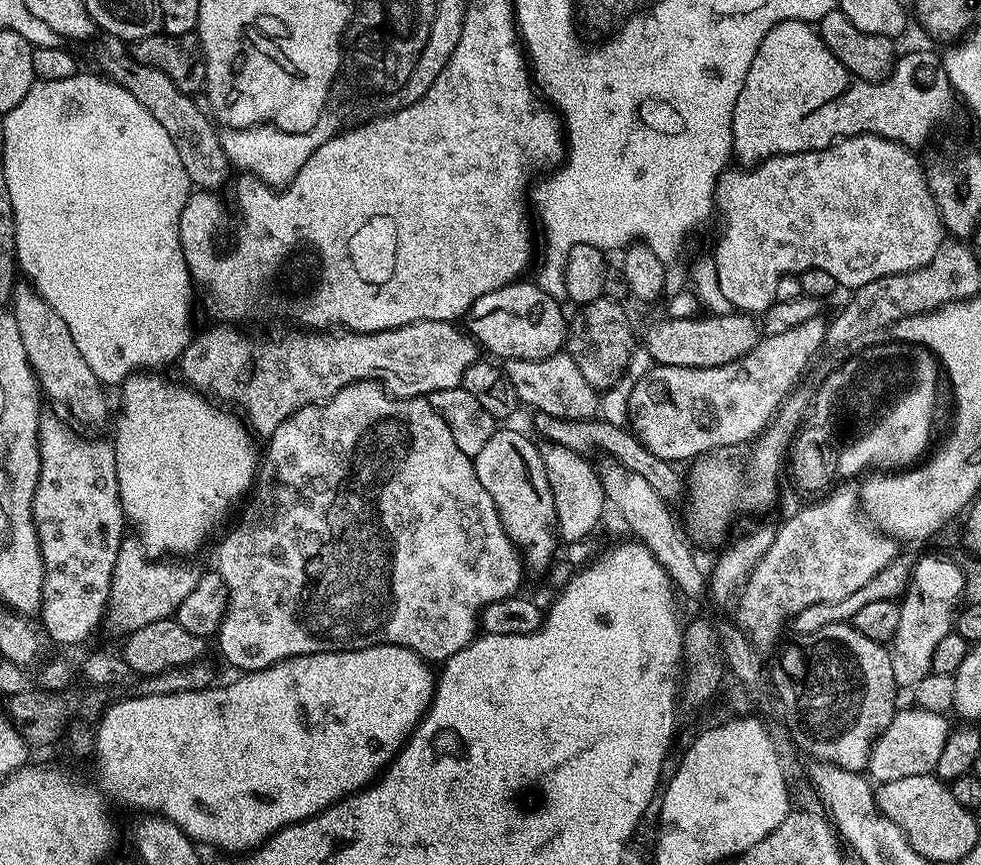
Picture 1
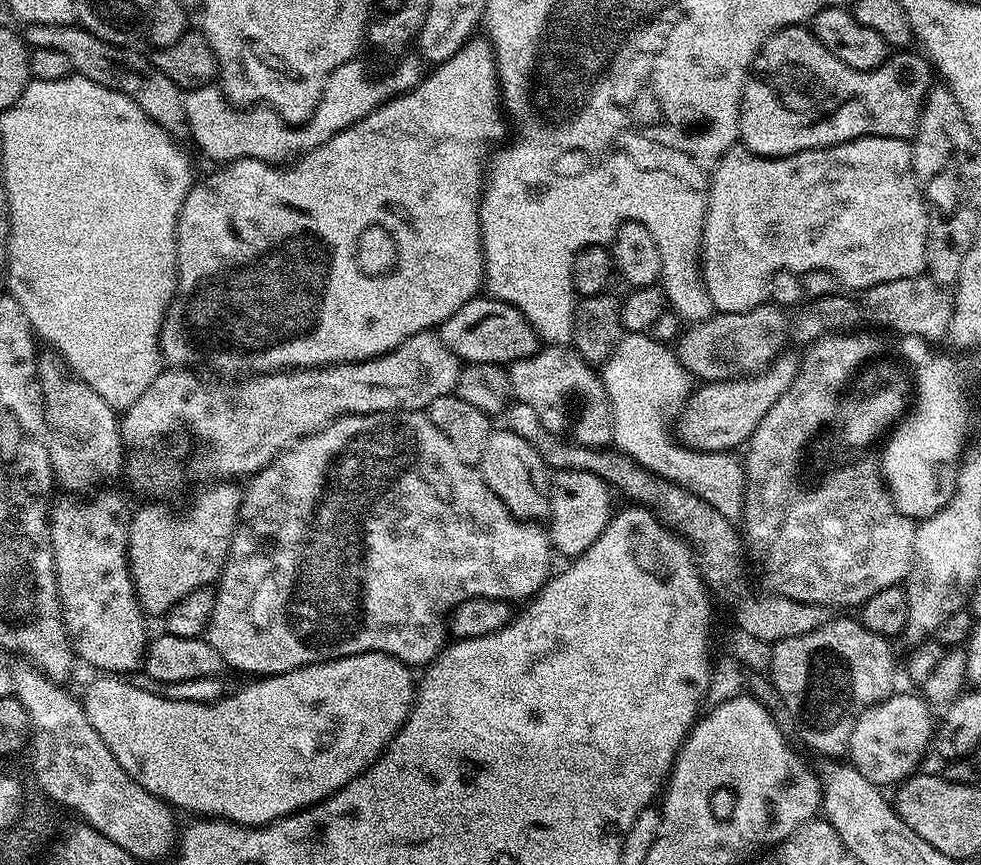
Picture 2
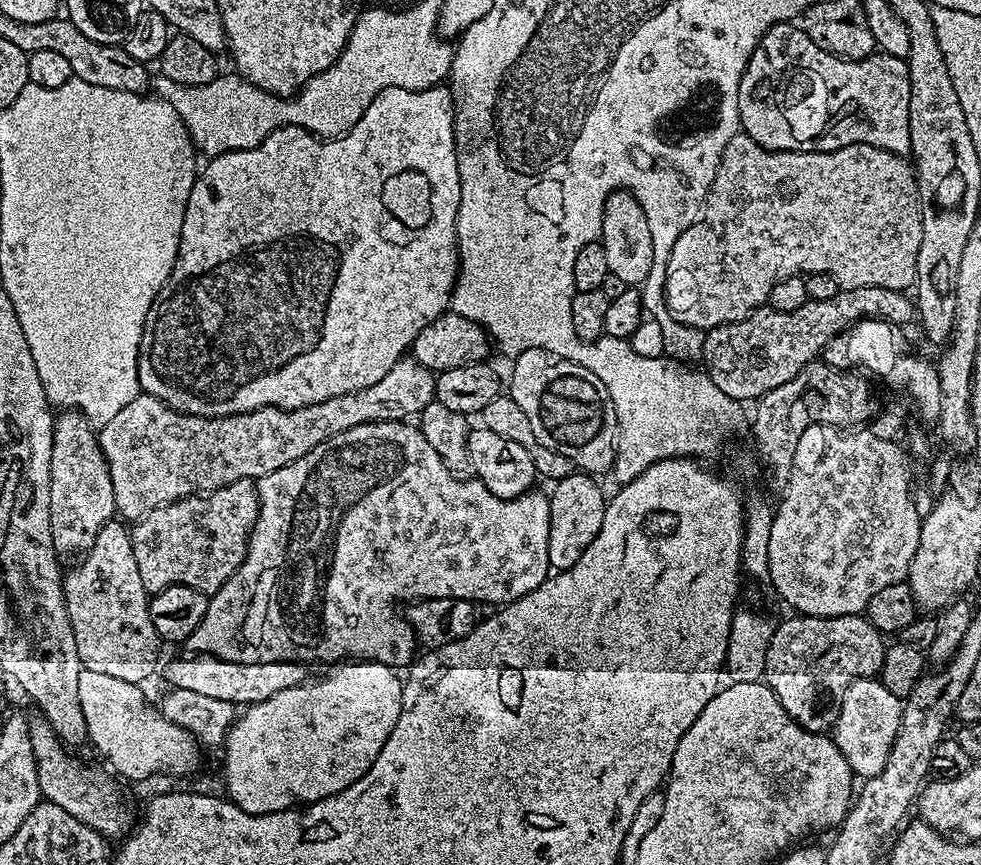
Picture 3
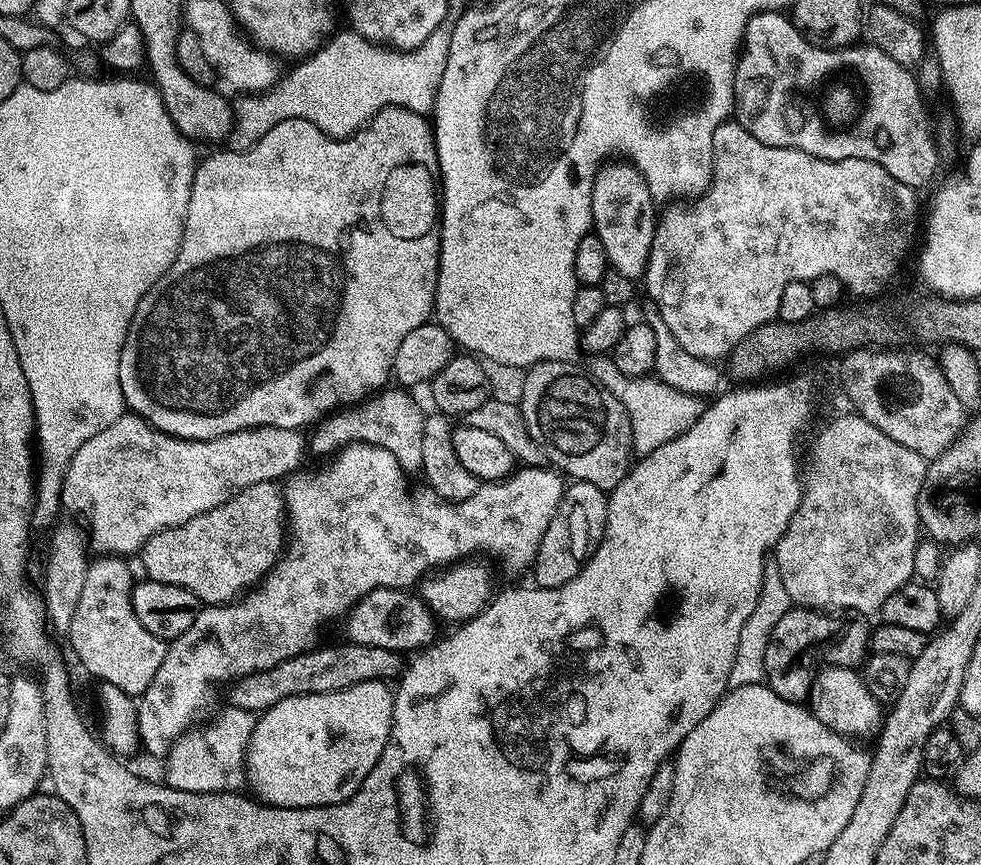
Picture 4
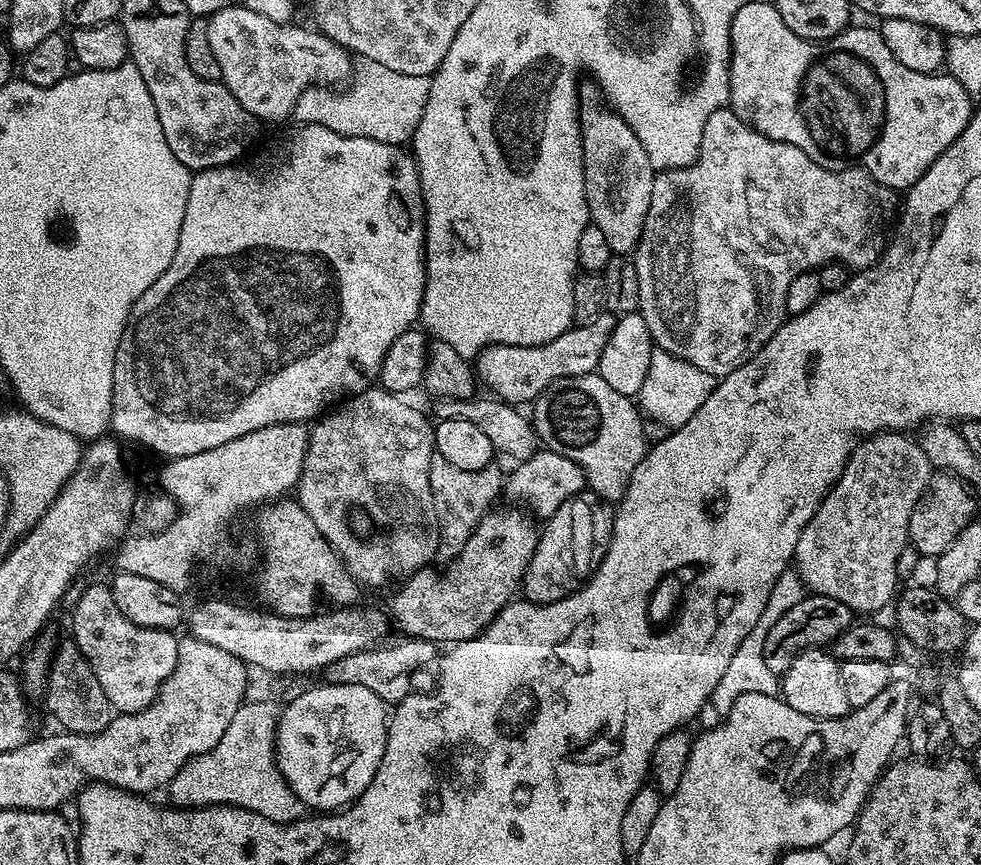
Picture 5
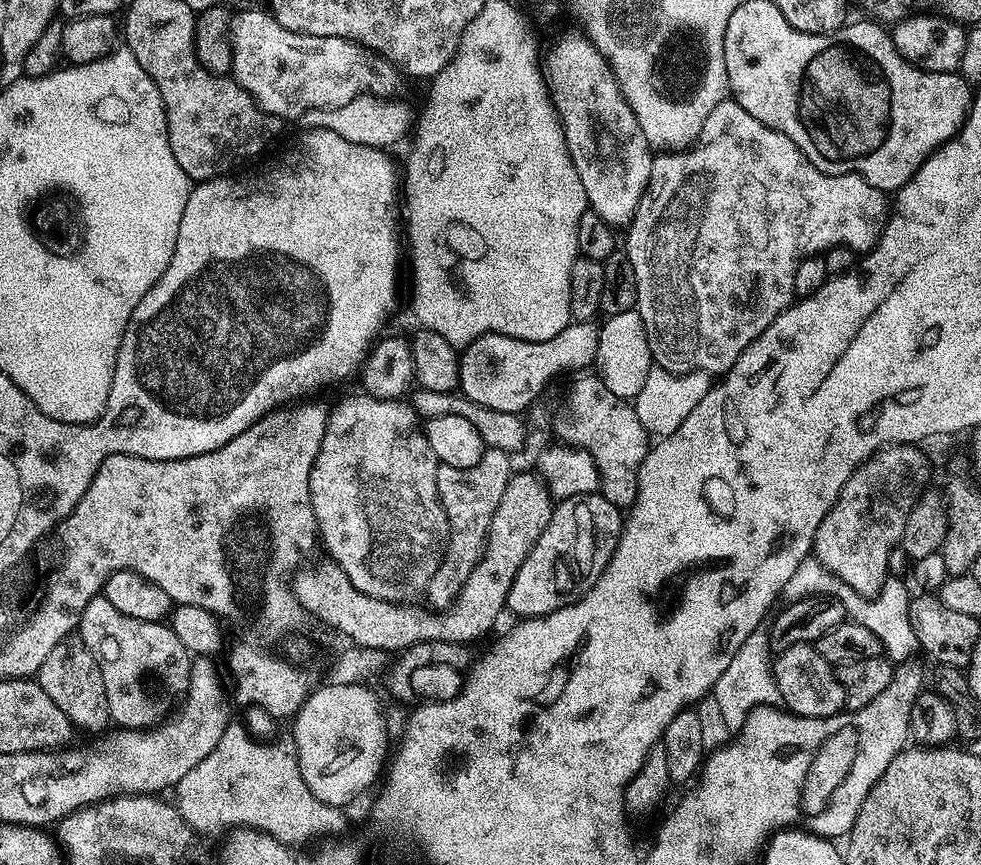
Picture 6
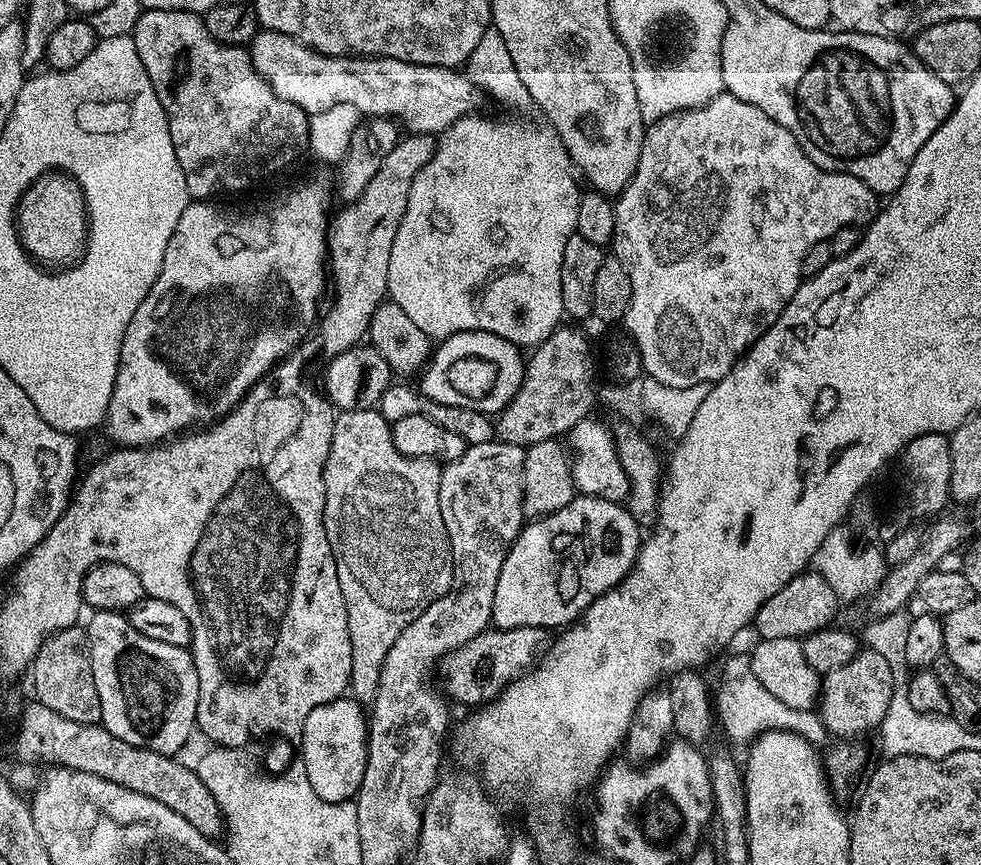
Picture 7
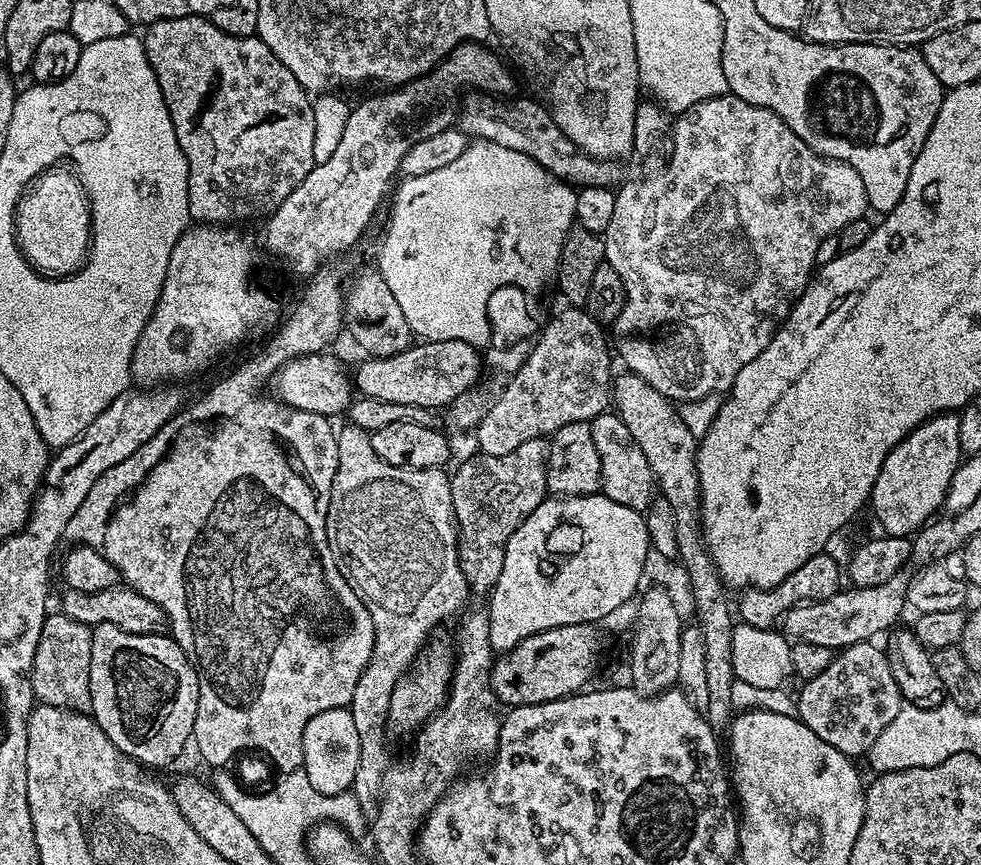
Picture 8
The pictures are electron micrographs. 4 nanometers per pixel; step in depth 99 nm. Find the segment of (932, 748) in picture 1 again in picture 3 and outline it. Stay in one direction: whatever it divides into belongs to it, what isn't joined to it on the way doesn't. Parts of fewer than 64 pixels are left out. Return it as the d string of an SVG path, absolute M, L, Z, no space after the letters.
M857 678L849 684L840 697L830 735L857 777L877 776L886 766L903 717L904 700L892 694L879 679Z

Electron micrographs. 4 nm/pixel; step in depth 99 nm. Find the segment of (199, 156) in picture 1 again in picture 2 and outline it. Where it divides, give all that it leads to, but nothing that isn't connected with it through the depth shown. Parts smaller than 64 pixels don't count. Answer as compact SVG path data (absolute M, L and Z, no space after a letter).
M29 24L23 29L22 35L31 49L59 50L70 59L72 69L77 75L97 82L100 86L106 86L107 89L113 88L117 92L126 94L147 117L162 126L170 136L180 138L180 135L187 133L183 93L166 74L162 74L153 66L149 57L143 57L131 47L108 43L96 35L91 35L78 24L62 26Z

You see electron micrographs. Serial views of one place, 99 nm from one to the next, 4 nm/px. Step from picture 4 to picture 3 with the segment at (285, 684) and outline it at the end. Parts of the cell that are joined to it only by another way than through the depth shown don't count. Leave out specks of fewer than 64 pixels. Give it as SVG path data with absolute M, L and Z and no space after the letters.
M183 654L162 668L162 676L173 688L191 690L197 694L207 694L210 698L218 698L221 702L230 702L237 706L261 704L266 698L274 698L274 694L282 690L290 690L290 686L298 686L309 679L309 665L298 660L290 662L226 662L217 656L203 654Z

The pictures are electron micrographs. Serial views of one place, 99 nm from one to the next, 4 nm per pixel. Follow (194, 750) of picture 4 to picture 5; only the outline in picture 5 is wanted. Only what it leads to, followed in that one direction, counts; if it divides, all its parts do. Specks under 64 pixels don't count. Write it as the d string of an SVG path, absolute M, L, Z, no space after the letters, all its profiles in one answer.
M272 700L241 704L226 734L206 754L198 754L166 785L166 793L178 808L208 808L211 804L229 804L262 814L279 824L291 824L305 815L306 805L294 794L276 765L276 725L282 708Z

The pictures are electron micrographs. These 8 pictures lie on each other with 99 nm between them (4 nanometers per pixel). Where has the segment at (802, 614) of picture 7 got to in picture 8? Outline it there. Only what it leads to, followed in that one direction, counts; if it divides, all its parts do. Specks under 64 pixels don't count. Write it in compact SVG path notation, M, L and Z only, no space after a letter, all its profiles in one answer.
M827 551L818 553L817 556L806 558L806 562L802 562L802 566L798 566L798 570L794 570L794 574L787 576L782 582L778 582L778 586L773 588L745 588L739 593L740 596L740 612L738 608L738 616L743 623L754 626L755 628L771 628L775 629L777 625L783 621L784 615L790 609L796 608L799 604L806 604L813 600L825 600L830 598L834 593L841 591L840 576L842 580L842 564L835 560L834 557L828 556Z

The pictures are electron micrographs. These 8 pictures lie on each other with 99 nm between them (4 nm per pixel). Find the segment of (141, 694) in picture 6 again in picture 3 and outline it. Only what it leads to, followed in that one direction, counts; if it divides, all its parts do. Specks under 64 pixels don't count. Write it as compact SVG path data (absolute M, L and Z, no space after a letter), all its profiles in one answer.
M119 519L108 521L92 543L91 548L83 553L77 568L67 569L63 577L64 601L74 630L74 642L78 646L78 658L81 665L93 674L110 674L110 678L122 678L122 682L143 685L152 675L157 675L162 641L150 622L148 601L150 594L142 586L142 574L138 562L134 562L131 531Z

